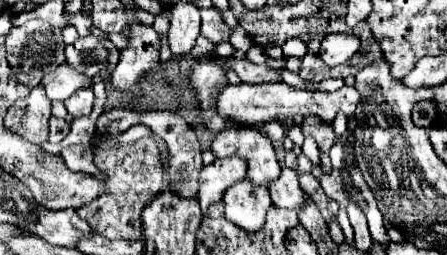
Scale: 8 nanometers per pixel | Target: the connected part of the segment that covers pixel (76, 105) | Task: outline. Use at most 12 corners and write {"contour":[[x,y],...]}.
{"contour":[[92,88],[78,90],[64,100],[74,118],[88,116],[94,104]]}

